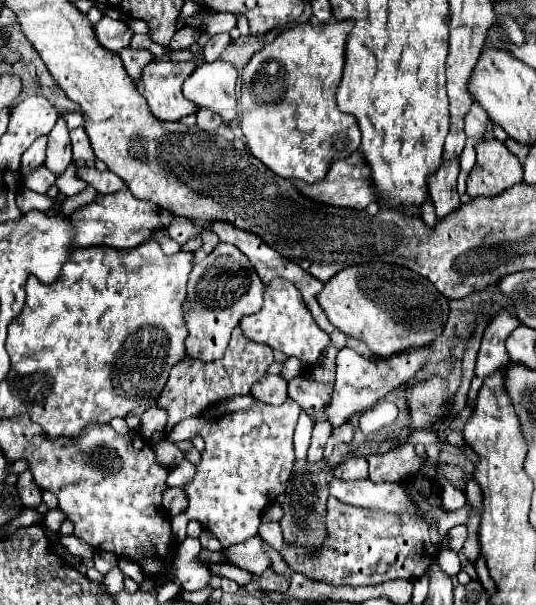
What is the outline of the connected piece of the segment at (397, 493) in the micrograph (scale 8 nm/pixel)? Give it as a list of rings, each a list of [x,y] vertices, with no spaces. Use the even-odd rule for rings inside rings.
[[[333,479],[329,483],[329,495],[339,499],[341,503],[357,505],[357,507],[379,507],[385,511],[417,511],[409,495],[405,493],[401,481],[393,483],[373,483],[373,481],[343,481]]]

